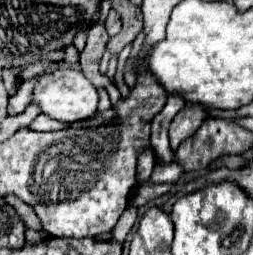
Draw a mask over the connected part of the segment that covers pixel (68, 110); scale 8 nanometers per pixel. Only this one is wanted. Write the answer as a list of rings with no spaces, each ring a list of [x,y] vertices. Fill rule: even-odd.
[[[56,70],[54,74],[42,76],[34,88],[32,102],[38,102],[42,112],[50,118],[56,118],[60,122],[72,124],[76,120],[92,118],[98,110],[98,92],[94,84],[78,70]]]

